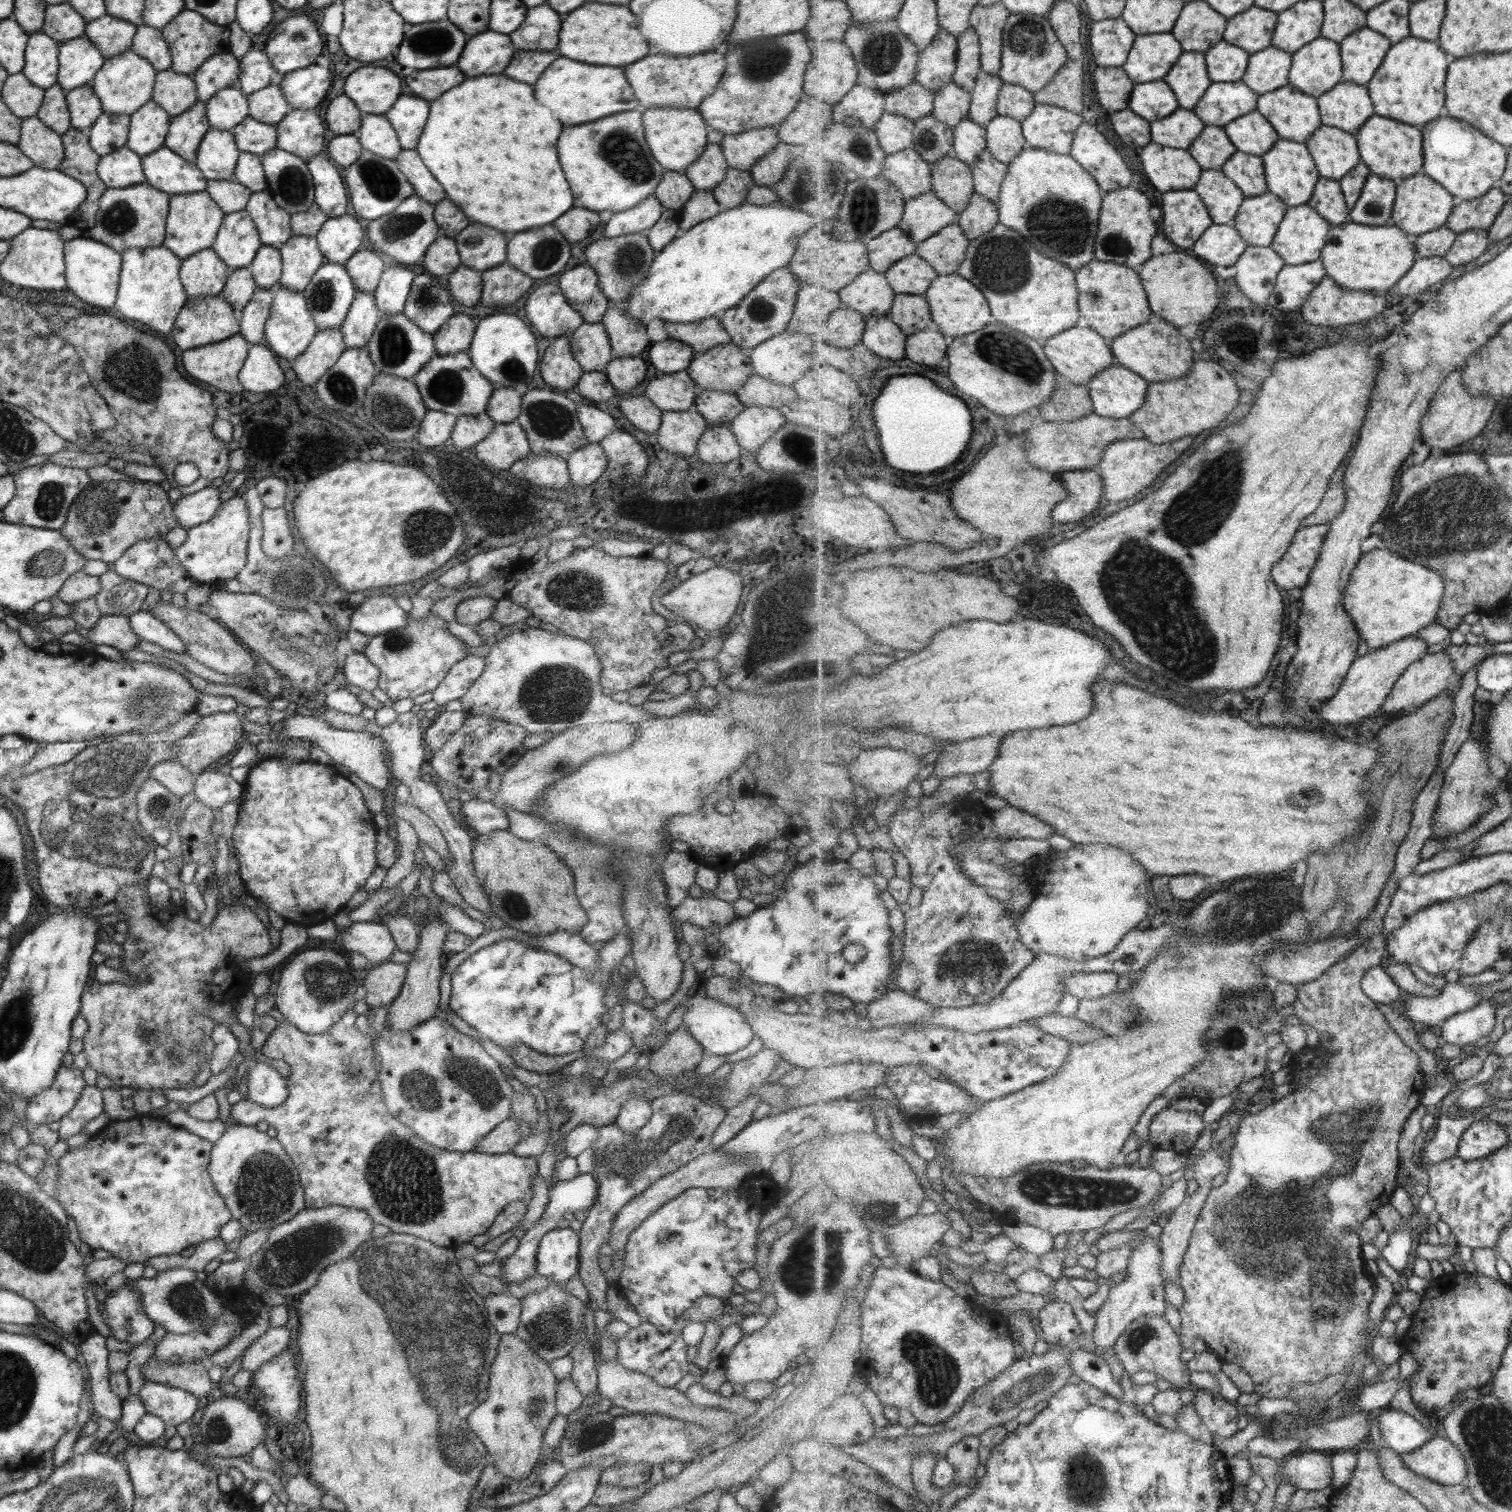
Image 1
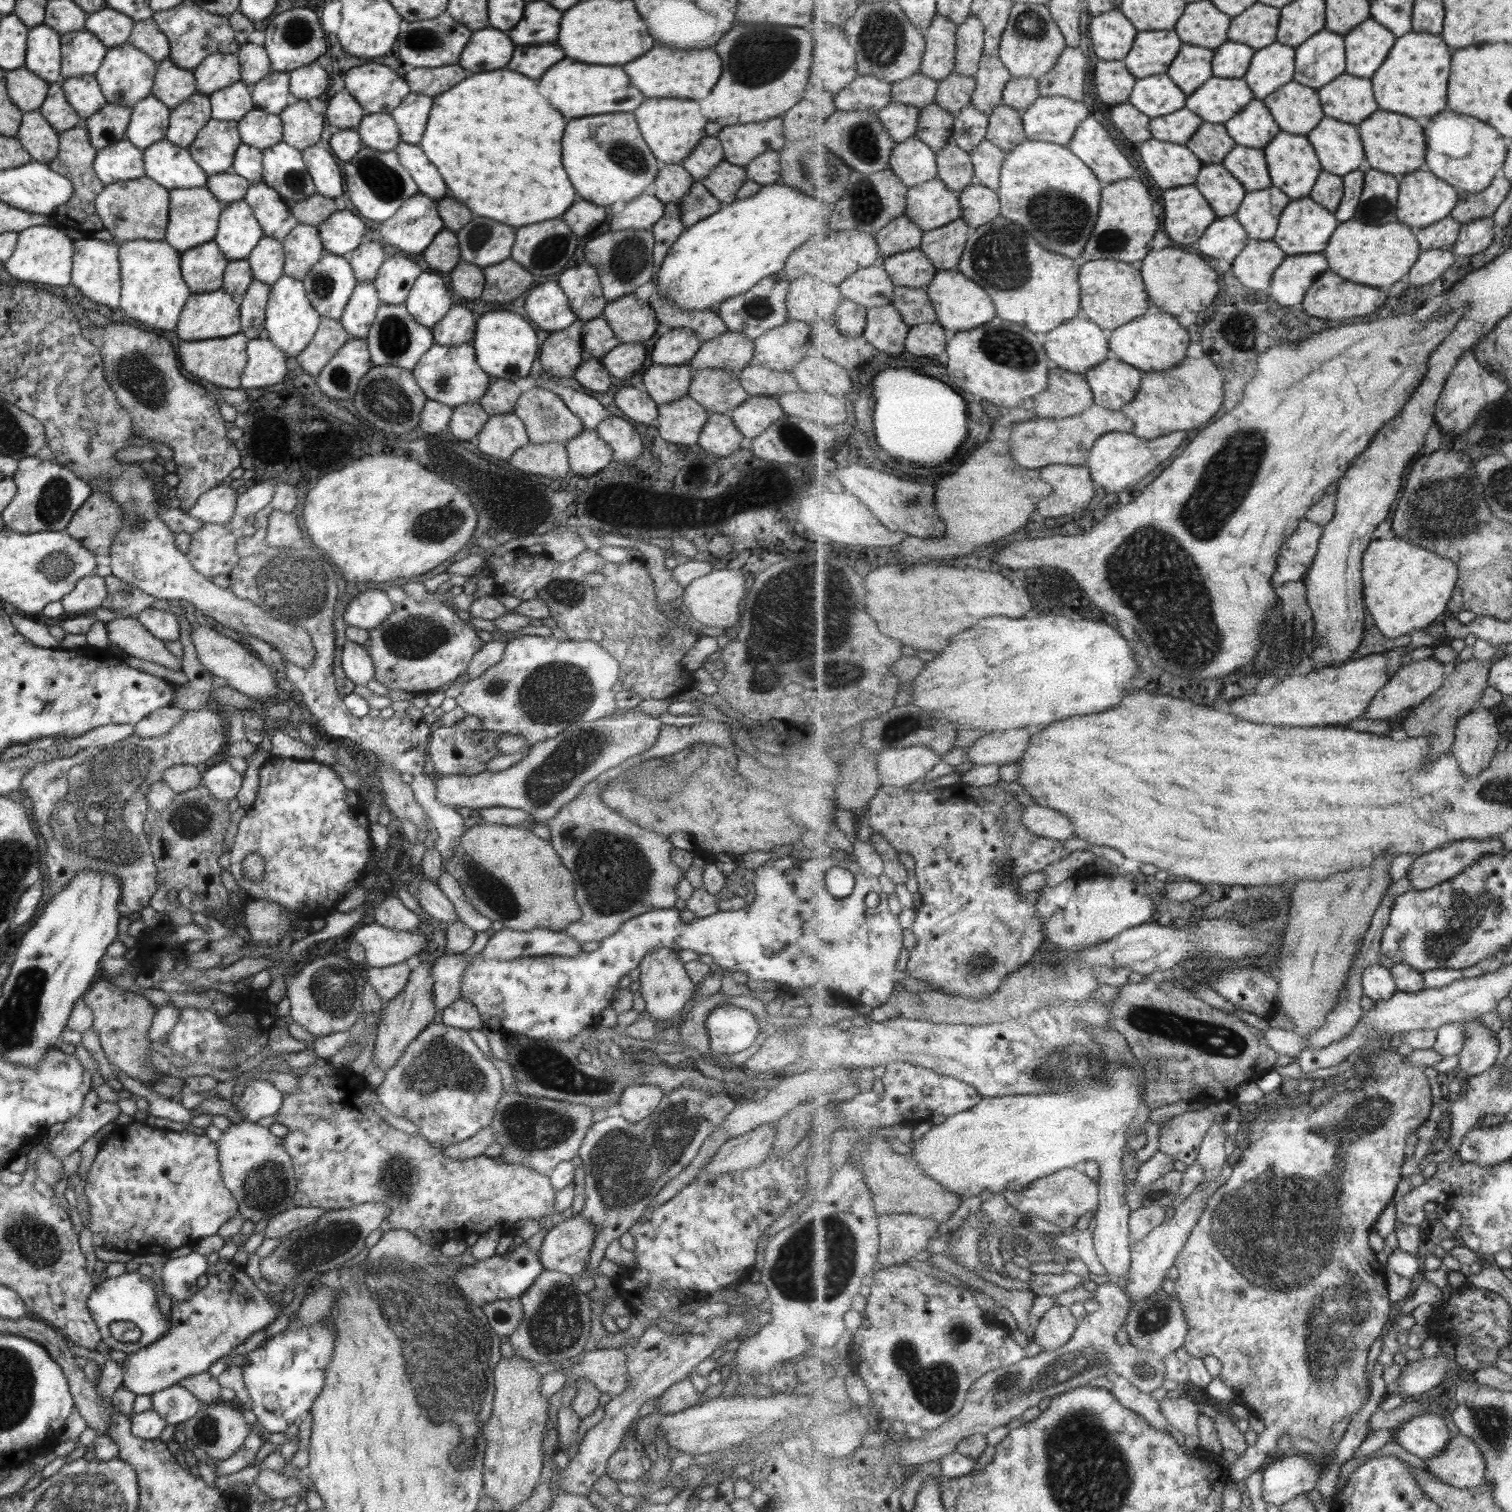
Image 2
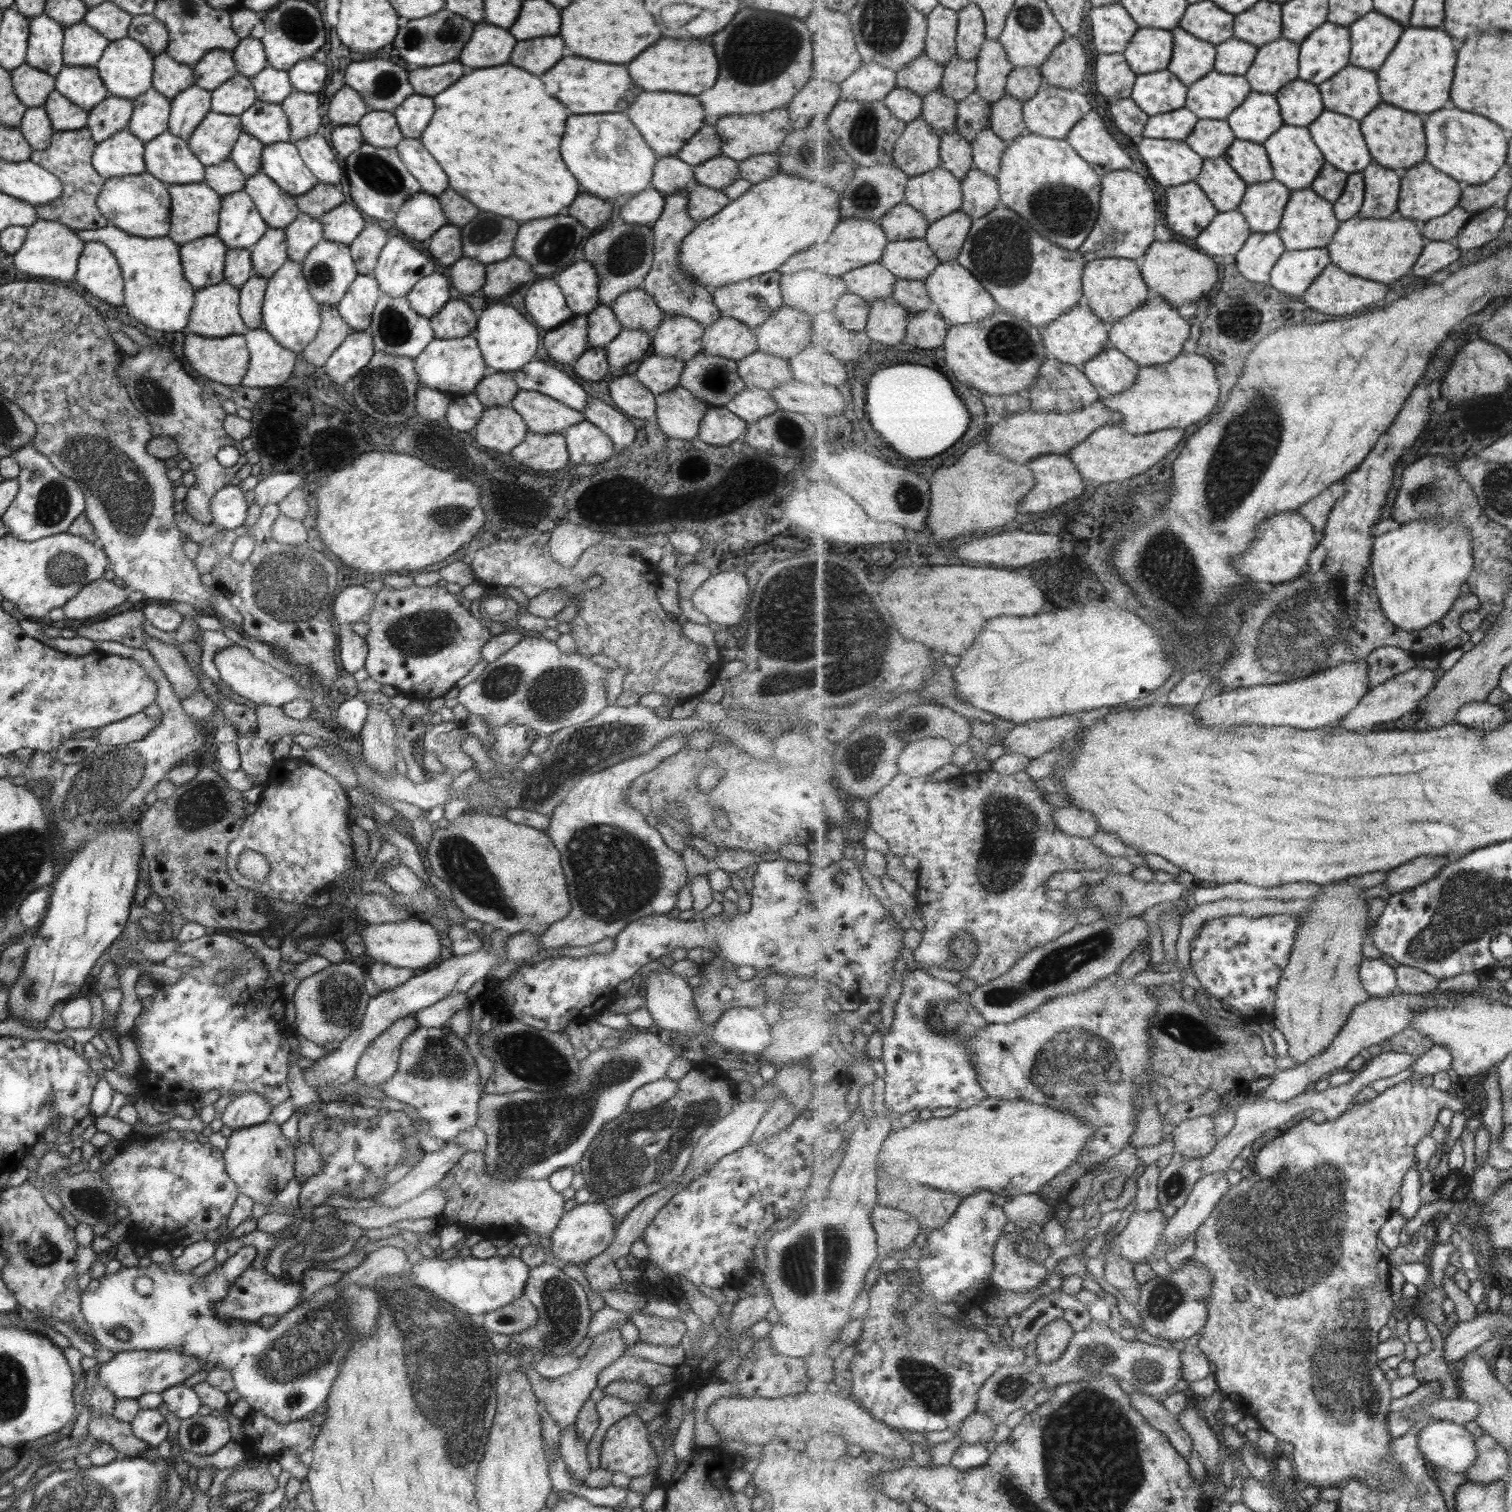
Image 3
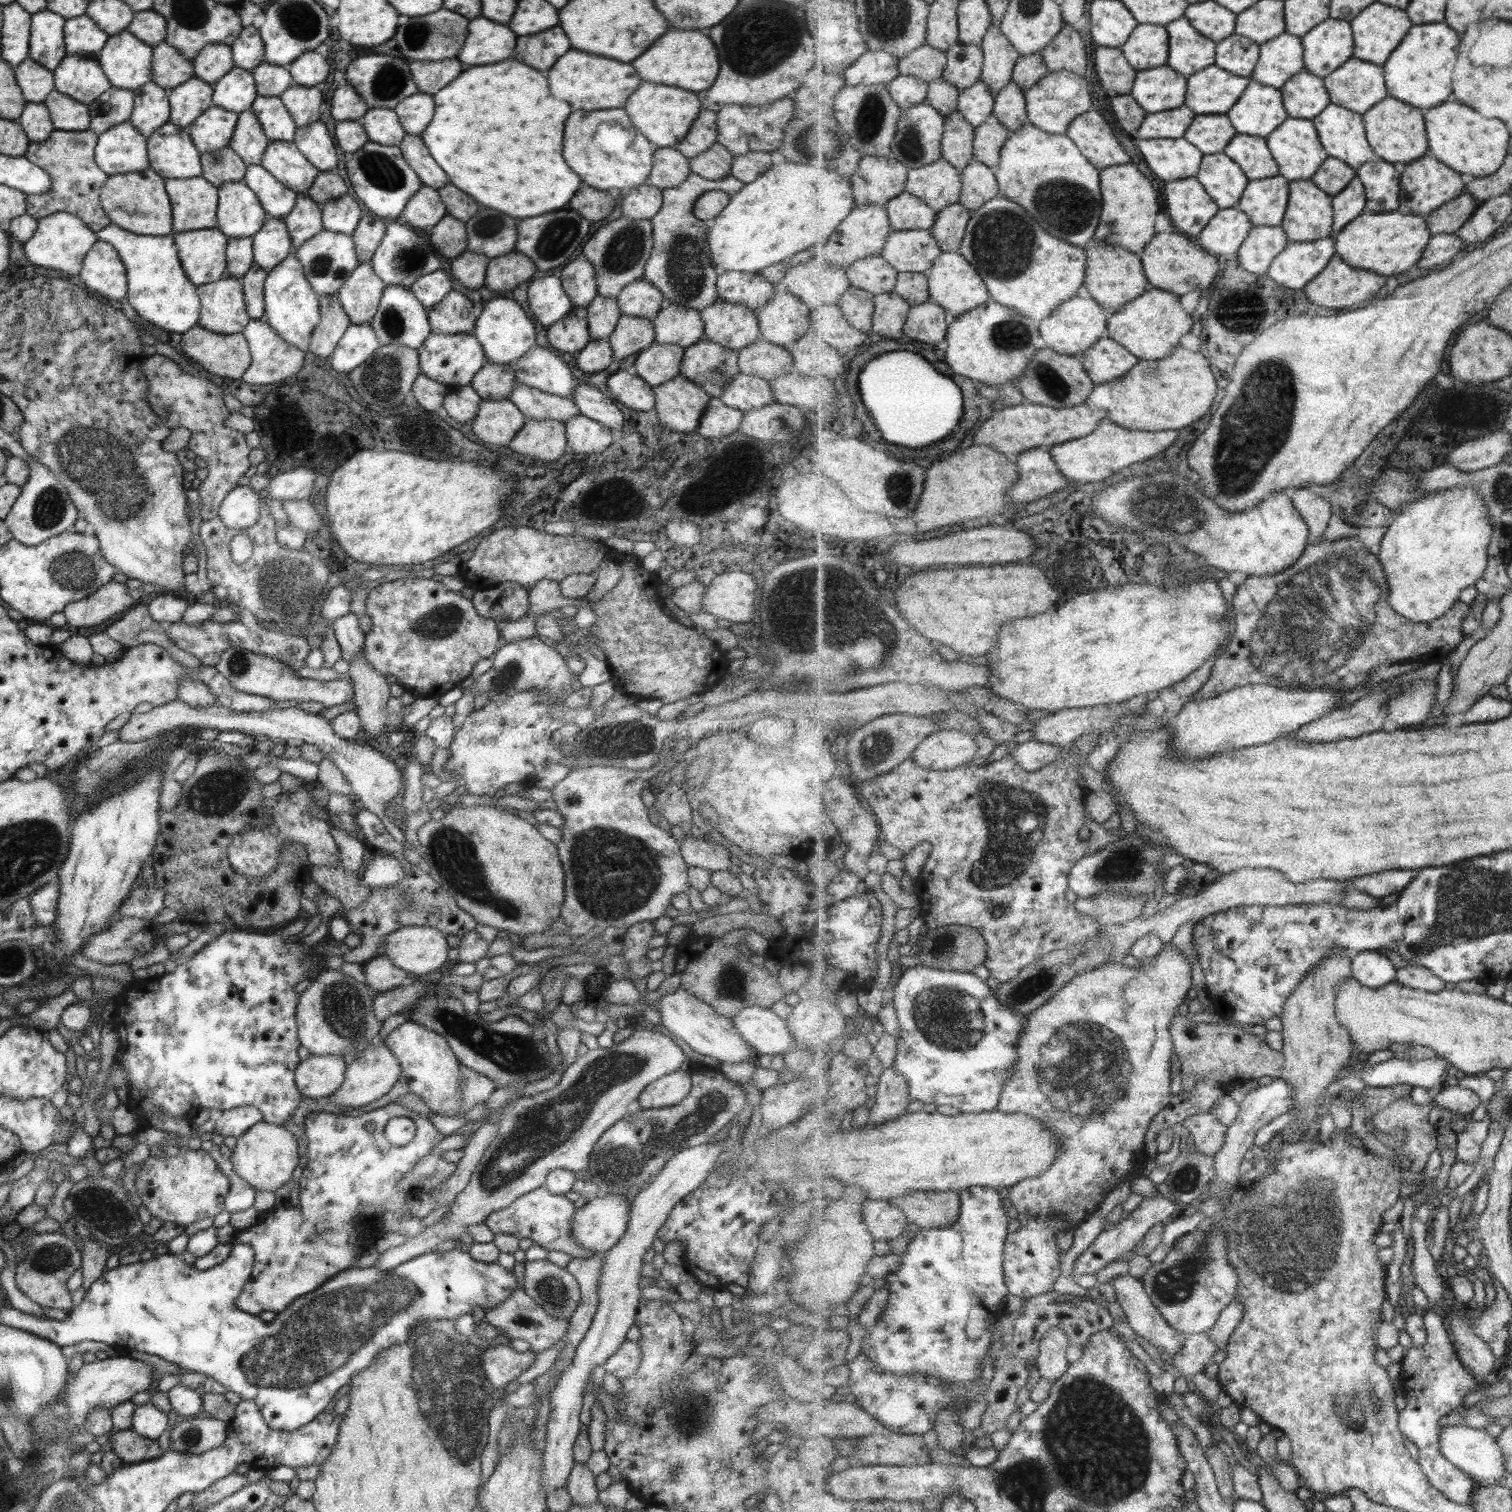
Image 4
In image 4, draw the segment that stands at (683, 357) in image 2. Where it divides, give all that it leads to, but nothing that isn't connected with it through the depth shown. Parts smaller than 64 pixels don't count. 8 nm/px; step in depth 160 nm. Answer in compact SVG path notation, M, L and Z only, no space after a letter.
M663 300L659 312L651 321L654 342L659 344L676 344L684 349L704 336L704 324L699 311L673 302Z

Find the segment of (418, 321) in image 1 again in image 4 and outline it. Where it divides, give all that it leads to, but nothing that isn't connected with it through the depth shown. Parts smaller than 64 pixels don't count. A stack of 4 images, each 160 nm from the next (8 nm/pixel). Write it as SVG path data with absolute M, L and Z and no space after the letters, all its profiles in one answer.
M441 269L420 276L408 289L413 296L421 303L425 312L433 308L449 291L451 282L447 274Z

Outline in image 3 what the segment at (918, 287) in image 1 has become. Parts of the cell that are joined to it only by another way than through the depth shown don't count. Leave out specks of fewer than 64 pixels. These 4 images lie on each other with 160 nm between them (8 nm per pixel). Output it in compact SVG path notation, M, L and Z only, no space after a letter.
M912 238L888 242L880 262L897 278L928 280L941 259L926 239Z

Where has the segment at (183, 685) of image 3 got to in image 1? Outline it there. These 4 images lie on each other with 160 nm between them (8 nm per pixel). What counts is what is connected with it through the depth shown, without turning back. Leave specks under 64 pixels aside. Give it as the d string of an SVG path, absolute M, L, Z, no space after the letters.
M102 615L88 630L86 639L93 644L105 644L119 651L131 650L139 640L125 615Z

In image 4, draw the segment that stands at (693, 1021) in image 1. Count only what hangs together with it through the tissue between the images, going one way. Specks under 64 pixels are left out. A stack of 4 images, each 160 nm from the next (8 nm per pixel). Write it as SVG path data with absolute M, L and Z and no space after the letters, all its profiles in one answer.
M746 1006L729 1018L736 1033L760 1055L782 1055L789 1050L791 1037L786 1021L769 1008Z

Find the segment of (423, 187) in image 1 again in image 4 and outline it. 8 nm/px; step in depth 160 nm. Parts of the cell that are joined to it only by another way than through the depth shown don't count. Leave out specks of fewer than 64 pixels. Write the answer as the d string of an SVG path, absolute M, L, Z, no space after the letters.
M406 134L398 147L422 186L438 189L447 184L445 172L431 160L431 156L427 154L427 147L421 142L419 135Z

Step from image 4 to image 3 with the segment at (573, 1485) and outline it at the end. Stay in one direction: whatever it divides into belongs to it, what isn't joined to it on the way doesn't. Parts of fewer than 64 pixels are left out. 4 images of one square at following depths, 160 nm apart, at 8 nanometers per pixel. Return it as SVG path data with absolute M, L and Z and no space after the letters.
M574 1425L567 1426L560 1434L558 1439L559 1457L568 1472L571 1472L576 1479L583 1480L590 1472L586 1458L586 1444L583 1444L583 1440L577 1436Z

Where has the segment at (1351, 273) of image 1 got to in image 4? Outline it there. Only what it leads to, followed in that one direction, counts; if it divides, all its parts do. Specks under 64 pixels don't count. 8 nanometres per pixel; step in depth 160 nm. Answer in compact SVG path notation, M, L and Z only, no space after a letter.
M1399 210L1387 213L1363 212L1340 233L1335 237L1336 254L1355 268L1369 269L1386 277L1417 266L1433 236L1426 217Z

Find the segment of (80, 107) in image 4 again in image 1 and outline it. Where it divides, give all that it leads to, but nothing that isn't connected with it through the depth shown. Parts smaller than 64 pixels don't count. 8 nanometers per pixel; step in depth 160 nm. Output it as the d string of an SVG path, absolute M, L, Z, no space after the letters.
M53 84L44 91L43 101L36 117L58 135L65 134L70 129L65 92L57 84Z

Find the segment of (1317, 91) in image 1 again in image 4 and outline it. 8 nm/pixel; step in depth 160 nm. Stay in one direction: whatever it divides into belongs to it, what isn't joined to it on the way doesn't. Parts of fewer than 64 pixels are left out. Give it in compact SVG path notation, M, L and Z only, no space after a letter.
M1329 18L1302 37L1306 70L1325 78L1354 56L1352 23Z

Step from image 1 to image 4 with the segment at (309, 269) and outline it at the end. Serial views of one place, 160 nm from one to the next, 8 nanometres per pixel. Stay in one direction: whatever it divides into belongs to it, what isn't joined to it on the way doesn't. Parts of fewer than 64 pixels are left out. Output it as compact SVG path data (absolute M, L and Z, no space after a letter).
M298 194L291 212L283 222L291 239L292 253L322 231L320 210L306 194Z

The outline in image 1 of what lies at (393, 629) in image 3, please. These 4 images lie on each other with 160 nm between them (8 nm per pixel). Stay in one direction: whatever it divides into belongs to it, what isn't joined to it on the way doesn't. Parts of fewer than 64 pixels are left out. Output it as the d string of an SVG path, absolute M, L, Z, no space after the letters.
M431 612L422 621L406 616L403 628L369 637L363 656L378 668L378 687L387 694L388 700L413 699L424 692L432 692L450 666L467 655L463 649L467 644L448 633L445 623Z

